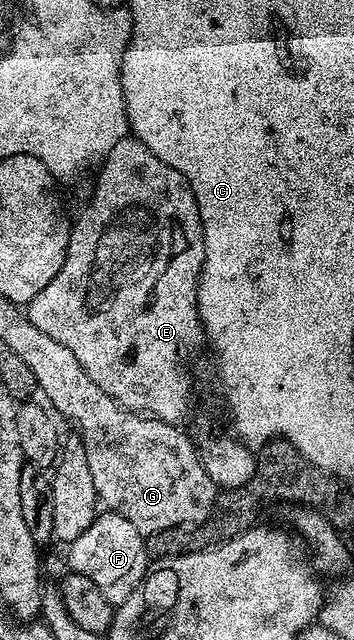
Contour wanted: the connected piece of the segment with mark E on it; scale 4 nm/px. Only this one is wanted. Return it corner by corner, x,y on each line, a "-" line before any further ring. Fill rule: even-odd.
126,138
118,142
118,146
114,146
114,150
110,150
107,156
103,157
100,166
100,173
96,176
96,189
93,190
92,201
88,204
88,212
82,213
71,225
66,262
54,278
54,282
50,282
50,286
46,286
46,290
42,290
42,294
38,294
26,306
26,315
29,322
42,334
66,346
66,350
70,350
70,354
78,358
78,366
86,370
94,386
103,390
120,407
154,420
178,422
189,415
188,403
192,400
192,388
188,385
188,368
184,365
184,359
191,348
199,349
204,343
204,327
200,323
200,315
196,309
196,291
200,285
204,265
204,227
200,221
196,199
186,178
182,178
178,170
166,166
166,162
154,158
154,154
150,154
150,150
146,150
146,146
142,146
142,142
135,138

